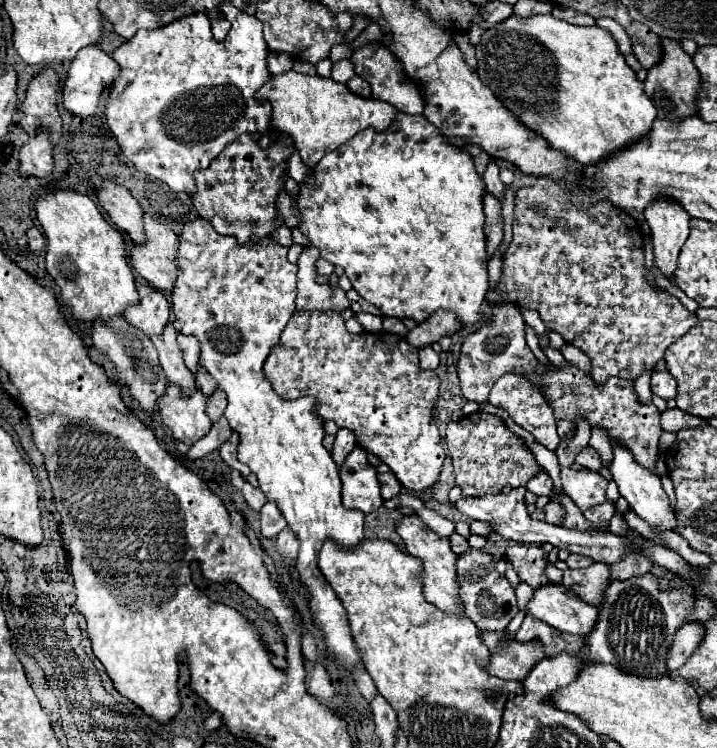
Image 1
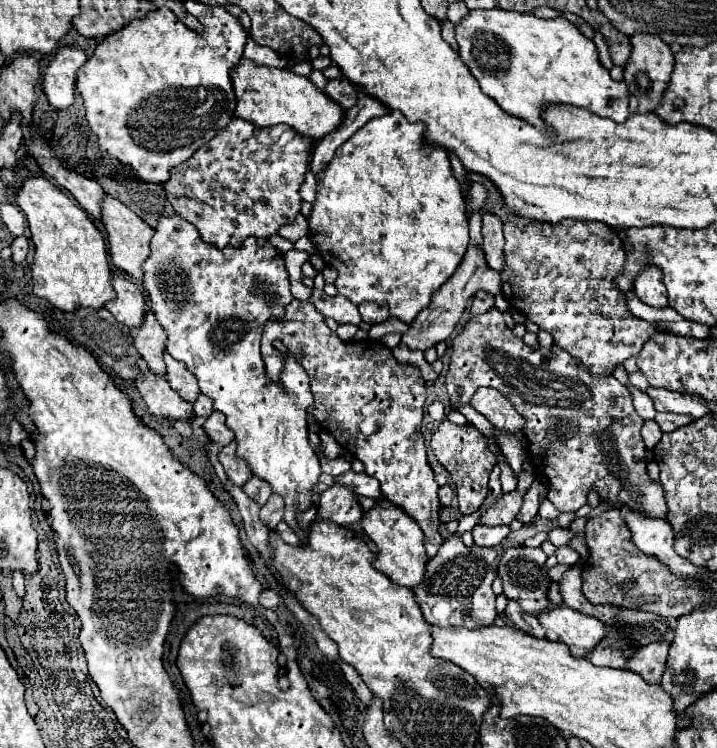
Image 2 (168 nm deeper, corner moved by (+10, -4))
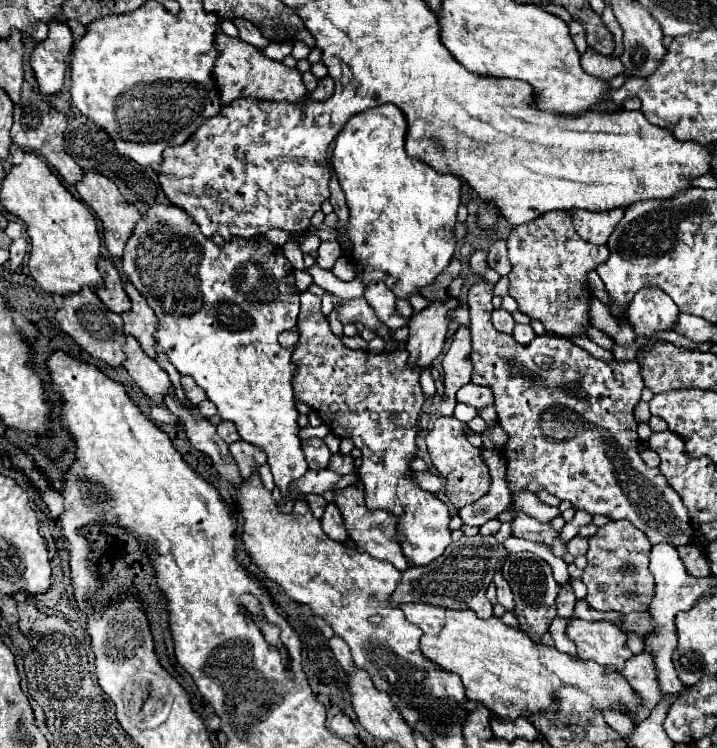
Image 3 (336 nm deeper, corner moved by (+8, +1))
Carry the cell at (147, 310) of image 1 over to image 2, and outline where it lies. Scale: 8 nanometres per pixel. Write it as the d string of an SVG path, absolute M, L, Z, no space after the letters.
M112 276L112 288L116 290L116 300L106 302L104 308L110 310L118 322L130 328L140 326L140 320L146 314L144 292L134 282L120 276Z

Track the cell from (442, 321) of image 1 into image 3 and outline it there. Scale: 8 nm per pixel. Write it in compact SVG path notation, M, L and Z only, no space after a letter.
M448 295L446 301L432 301L426 309L410 317L406 351L410 355L410 365L432 367L432 361L444 347L446 331L450 325L450 311L458 307L458 299Z

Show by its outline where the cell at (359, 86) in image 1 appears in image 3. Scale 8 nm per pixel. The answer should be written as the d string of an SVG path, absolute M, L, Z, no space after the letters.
M326 75L326 77L322 77L322 79L318 81L318 87L310 93L310 97L312 97L314 101L326 101L326 99L332 97L332 93L334 93L334 79Z

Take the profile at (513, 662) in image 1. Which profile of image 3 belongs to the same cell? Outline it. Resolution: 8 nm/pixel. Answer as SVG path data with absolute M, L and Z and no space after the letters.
M430 603L400 605L400 609L404 611L410 623L418 625L424 631L420 639L422 653L442 669L458 673L466 687L468 699L480 701L484 707L488 707L492 713L496 713L502 719L506 717L516 719L522 715L554 711L560 721L570 725L580 725L586 721L594 721L594 717L604 715L604 711L608 709L614 713L628 715L630 719L636 719L634 713L638 713L640 697L638 693L634 693L634 689L630 689L630 683L616 669L606 669L596 661L582 661L578 657L570 657L568 653L558 651L556 647L536 643L520 629L504 625L494 615L490 619L480 619L476 613L470 611L454 611L446 607L434 607Z

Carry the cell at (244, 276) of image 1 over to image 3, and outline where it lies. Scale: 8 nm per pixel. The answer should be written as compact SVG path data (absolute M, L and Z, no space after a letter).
M152 205L128 239L122 265L126 277L158 315L156 341L170 363L180 373L194 377L198 387L202 387L206 397L216 405L218 415L232 421L244 441L266 453L274 483L280 487L280 493L288 497L288 485L300 479L308 471L308 465L298 437L300 413L292 389L296 365L292 361L292 349L284 349L278 343L278 335L296 325L300 311L300 291L294 285L294 269L284 257L282 247L272 245L264 235L252 239L234 237L232 241L220 235L204 237L192 217L180 207Z

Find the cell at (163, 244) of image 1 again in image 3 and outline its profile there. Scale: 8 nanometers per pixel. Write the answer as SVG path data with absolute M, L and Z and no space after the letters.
M84 171L84 179L76 185L76 191L88 203L88 207L96 213L96 217L102 221L102 227L104 227L104 243L106 243L108 251L114 257L122 257L124 245L130 239L130 233L134 231L134 225L142 217L140 211L134 205L130 205L130 203L124 201L124 197L118 193L118 187L110 179L106 179L104 175L100 175L96 171Z

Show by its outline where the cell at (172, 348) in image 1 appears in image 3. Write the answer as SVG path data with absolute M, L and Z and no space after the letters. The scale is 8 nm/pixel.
M124 281L126 293L132 301L132 309L128 313L122 313L124 319L124 333L136 337L136 341L142 345L142 351L156 359L156 343L154 343L154 329L156 329L156 313L148 307L146 299L130 285L130 281Z

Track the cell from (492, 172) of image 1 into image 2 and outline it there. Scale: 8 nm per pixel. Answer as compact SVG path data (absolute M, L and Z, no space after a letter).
M482 214L482 237L484 254L492 270L504 270L504 236L502 222L492 214Z

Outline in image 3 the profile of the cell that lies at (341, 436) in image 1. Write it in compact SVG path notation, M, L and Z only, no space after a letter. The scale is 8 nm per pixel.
M318 437L304 439L302 449L304 449L304 457L306 457L310 469L326 469L328 467L332 453L330 453L328 445L324 443L324 439L318 439Z

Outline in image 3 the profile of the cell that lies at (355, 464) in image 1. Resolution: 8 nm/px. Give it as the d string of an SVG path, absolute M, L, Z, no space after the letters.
M328 503L326 505L324 517L322 517L322 529L334 541L346 541L348 539L344 517L342 517L342 513L340 513L336 503Z

